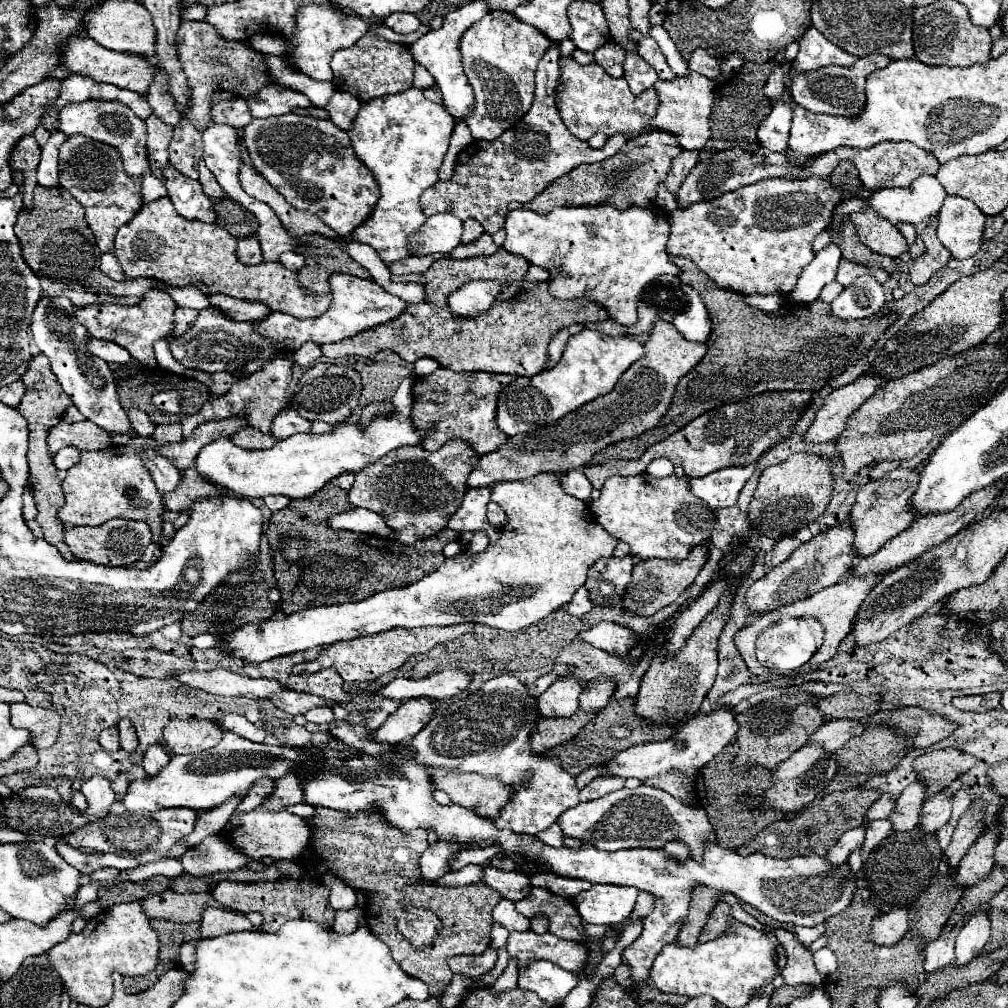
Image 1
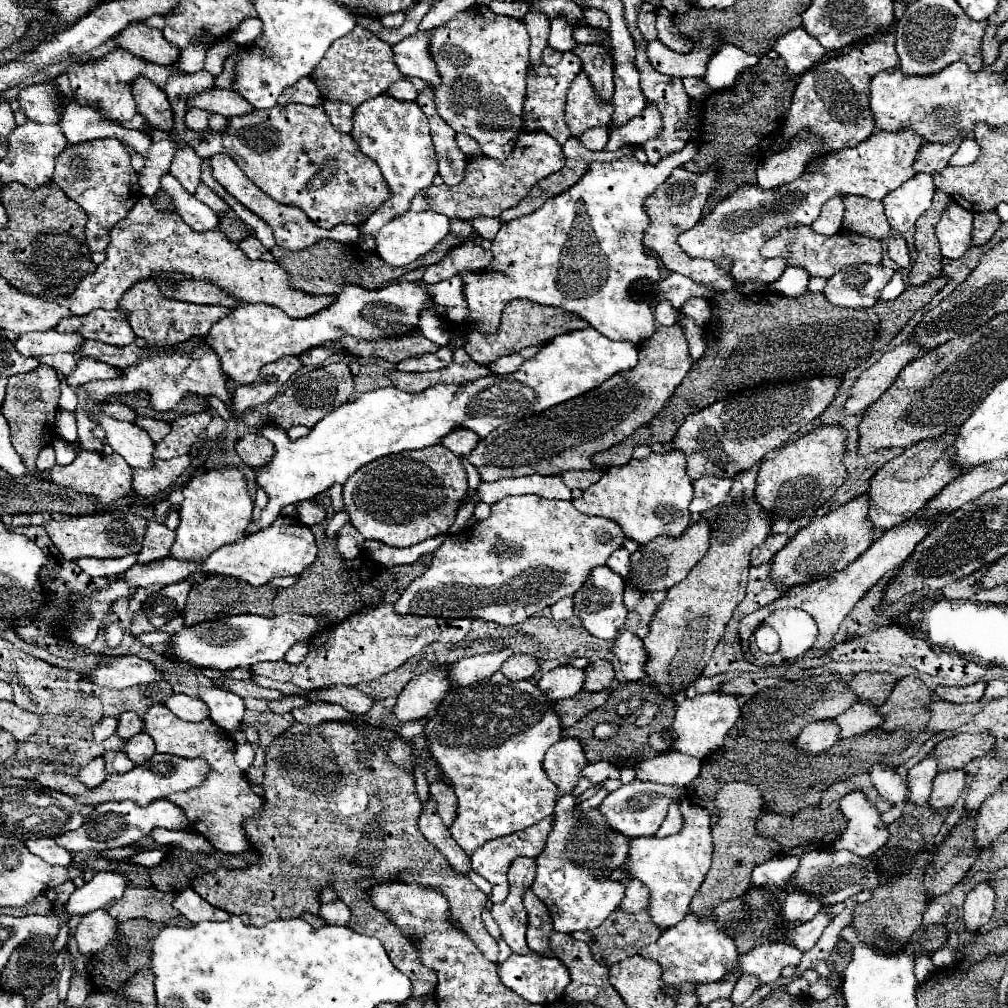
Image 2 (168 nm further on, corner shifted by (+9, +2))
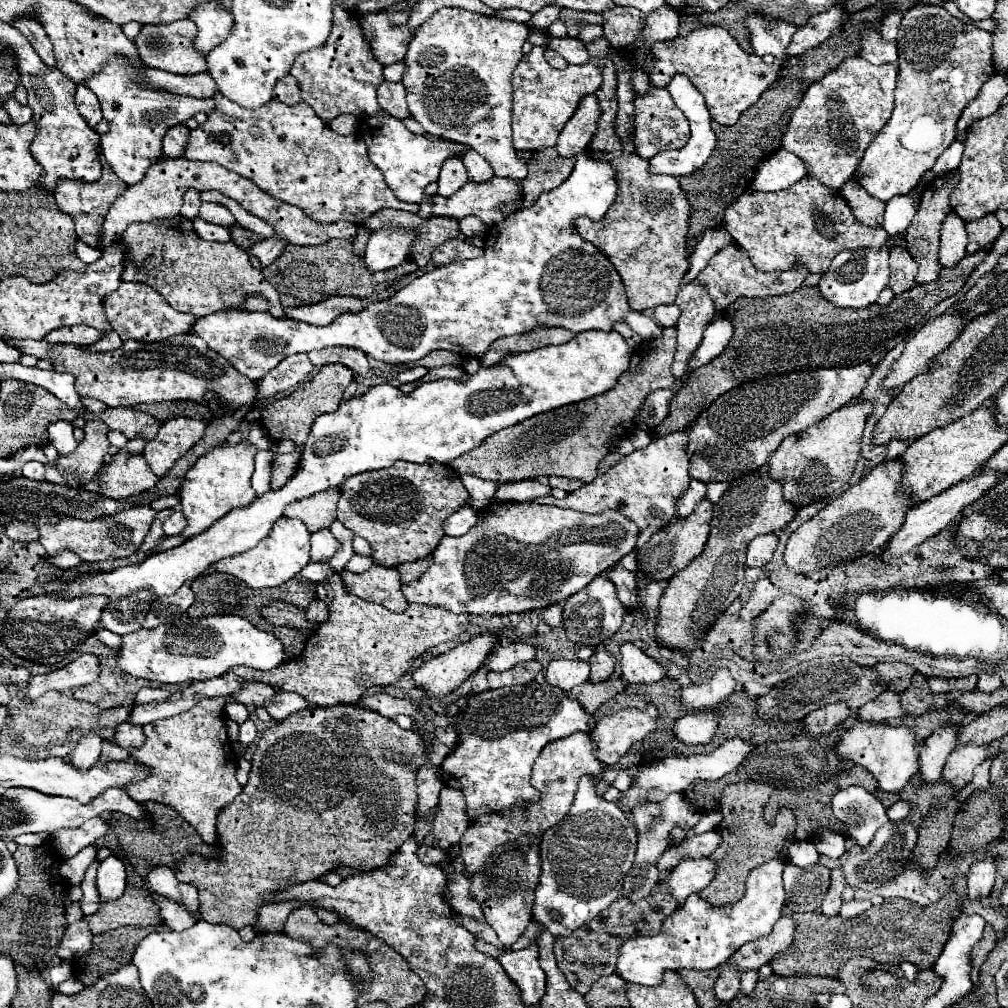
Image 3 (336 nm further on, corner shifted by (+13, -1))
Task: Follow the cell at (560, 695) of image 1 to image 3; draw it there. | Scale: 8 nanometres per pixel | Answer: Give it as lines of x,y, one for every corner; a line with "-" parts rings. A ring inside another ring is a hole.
553,659
545,669
547,683
571,691
589,679
589,663
579,659

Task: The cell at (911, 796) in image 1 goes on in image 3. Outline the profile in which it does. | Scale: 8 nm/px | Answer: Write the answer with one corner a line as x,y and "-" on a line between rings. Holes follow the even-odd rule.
941,727
923,745
919,745
919,775
923,783
933,783
941,777
941,767
955,749
955,737
957,727

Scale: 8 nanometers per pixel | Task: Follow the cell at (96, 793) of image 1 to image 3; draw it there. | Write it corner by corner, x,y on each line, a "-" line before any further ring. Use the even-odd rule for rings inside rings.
97,733
83,735
75,747
73,767
81,773
87,773
99,761
99,751
101,751
101,737

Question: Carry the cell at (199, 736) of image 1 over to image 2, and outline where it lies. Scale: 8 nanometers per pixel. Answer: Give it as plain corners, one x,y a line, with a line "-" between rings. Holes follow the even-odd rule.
153,706
147,712
145,732
155,740
157,752
183,756
183,758
201,758
207,762
209,772
201,788
191,788
189,792
175,792
173,796
169,796
169,800
185,812
185,816
195,826
195,830
203,834
209,840
209,844
221,852
241,854
245,850
253,850
241,824
247,816
255,816
257,812
263,810
263,800
249,788
249,784
245,782
245,774
235,764
233,738
213,720
185,722
165,706

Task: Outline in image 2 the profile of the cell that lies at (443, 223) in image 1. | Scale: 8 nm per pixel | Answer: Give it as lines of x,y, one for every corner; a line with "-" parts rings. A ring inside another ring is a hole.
405,212
395,220
389,220
379,236
375,236
375,252
391,266
407,266
415,262
419,256
429,252
437,242
441,242
449,234
449,220
437,212

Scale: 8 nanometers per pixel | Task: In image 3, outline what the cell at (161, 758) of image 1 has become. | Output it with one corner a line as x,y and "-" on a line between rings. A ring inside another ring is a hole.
121,723
121,727
115,729
115,741
119,747
133,751
145,743
145,733
141,727
133,727
131,723

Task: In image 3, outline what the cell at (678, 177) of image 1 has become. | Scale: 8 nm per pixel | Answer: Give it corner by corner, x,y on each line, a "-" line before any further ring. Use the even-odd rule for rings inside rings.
649,83
649,91
645,95
637,95
635,99
635,151
643,159
651,159
653,155
669,149
681,149
689,139
689,123
683,111
673,103
669,91
665,87
655,87

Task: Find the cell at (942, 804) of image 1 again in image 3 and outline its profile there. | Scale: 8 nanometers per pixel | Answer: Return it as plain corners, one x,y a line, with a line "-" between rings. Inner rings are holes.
967,745
955,749
943,767
943,781
947,781
953,787
953,791
959,791
965,785
969,785
973,777
973,769
985,761
987,749
989,749
987,745
981,747

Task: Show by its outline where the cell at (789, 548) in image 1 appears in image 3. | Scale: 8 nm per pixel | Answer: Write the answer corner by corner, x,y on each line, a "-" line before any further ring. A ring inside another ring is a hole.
773,533
755,537
747,547
747,565
749,567
763,567
771,561
773,551
777,547
777,537

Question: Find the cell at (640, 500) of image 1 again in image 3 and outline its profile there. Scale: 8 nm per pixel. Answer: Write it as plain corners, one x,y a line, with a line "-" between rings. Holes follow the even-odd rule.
679,431
673,435
665,435
661,439
651,441
645,449
633,451
623,461
613,465
607,473
599,475
589,485
569,493
565,499
553,496
529,499
529,503
551,504
563,509
575,509
585,513
605,513
605,511
621,511
627,519
631,519
639,531
653,527
661,529
677,517
677,501
689,489
689,459
685,455
687,431

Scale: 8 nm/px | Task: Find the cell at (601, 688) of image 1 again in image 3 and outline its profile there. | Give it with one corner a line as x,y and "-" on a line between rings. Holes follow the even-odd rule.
597,649
589,659
589,667
591,667
591,675
589,675
591,683
607,681
615,671
615,657
605,649

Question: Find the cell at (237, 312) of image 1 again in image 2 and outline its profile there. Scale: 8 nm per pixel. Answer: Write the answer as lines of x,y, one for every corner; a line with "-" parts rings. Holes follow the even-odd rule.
141,280
141,284
129,288
129,292
125,292
125,296
117,302
117,310
127,314
135,336
143,338
149,346
173,346
195,336
207,336
209,328
231,312
225,306
201,306
167,298
155,280

